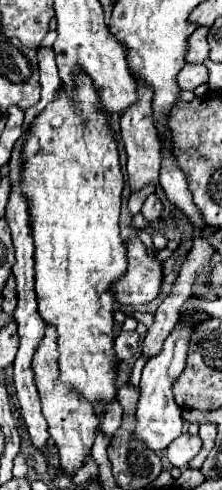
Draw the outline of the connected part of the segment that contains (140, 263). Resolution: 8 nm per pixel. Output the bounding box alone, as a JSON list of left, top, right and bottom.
[113,237,163,307]

